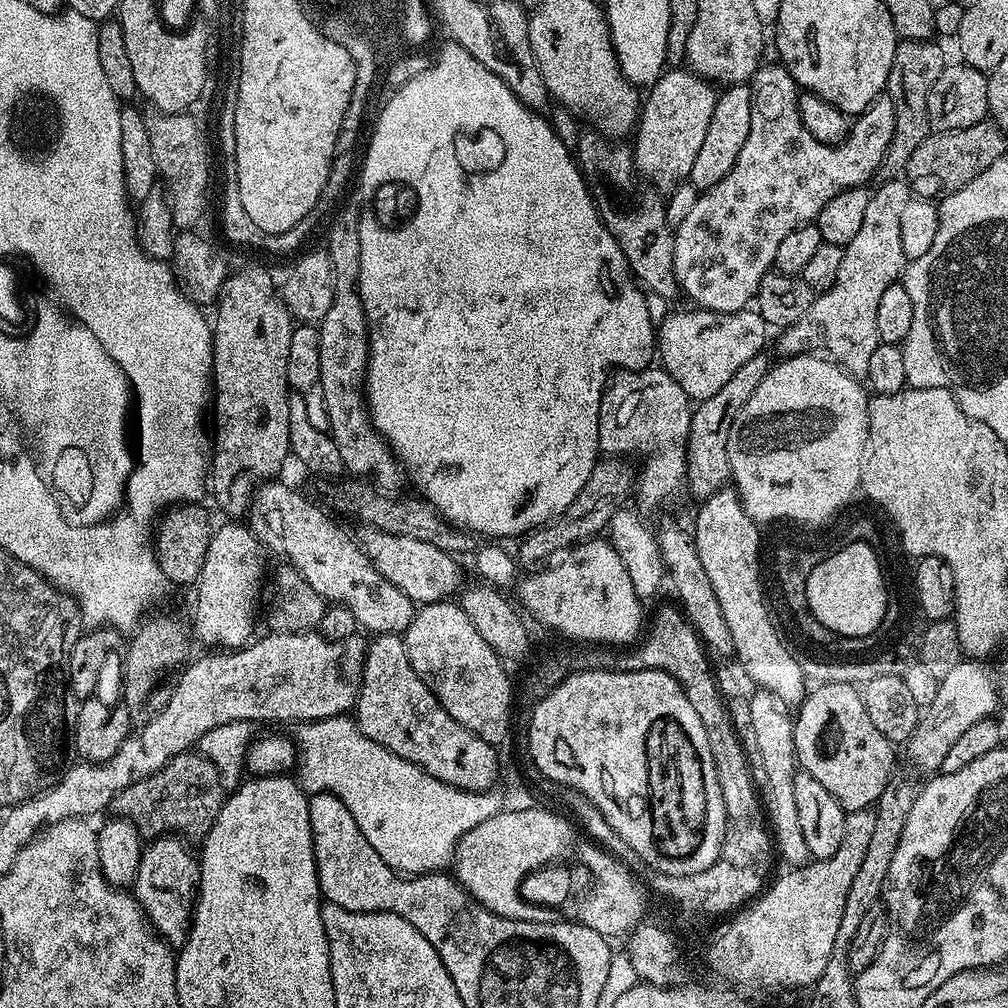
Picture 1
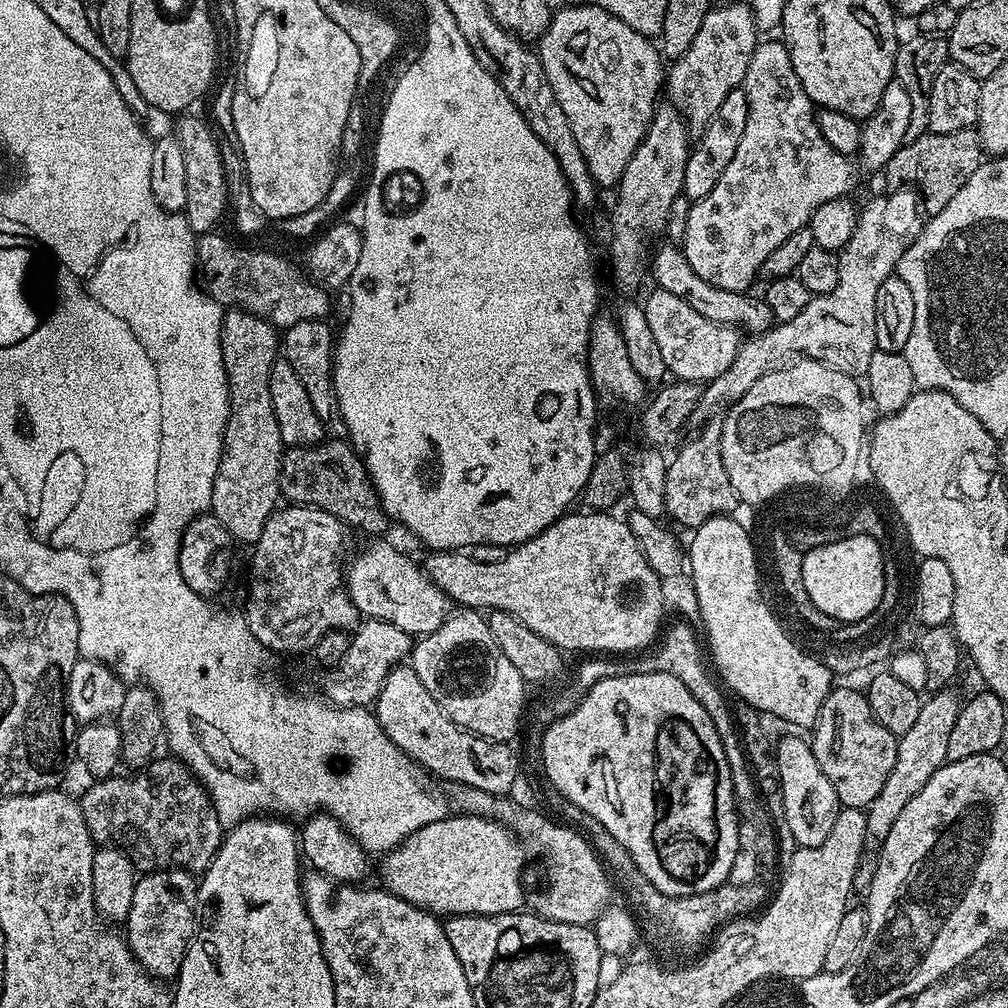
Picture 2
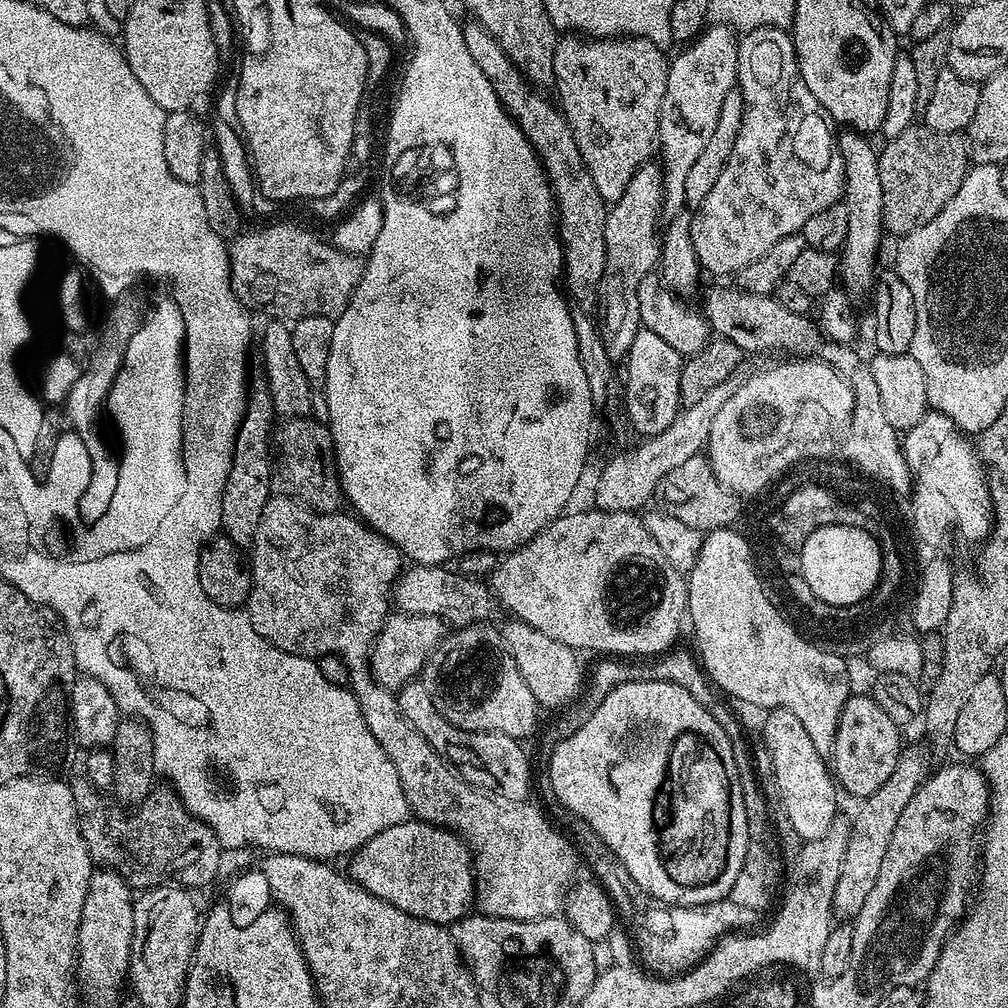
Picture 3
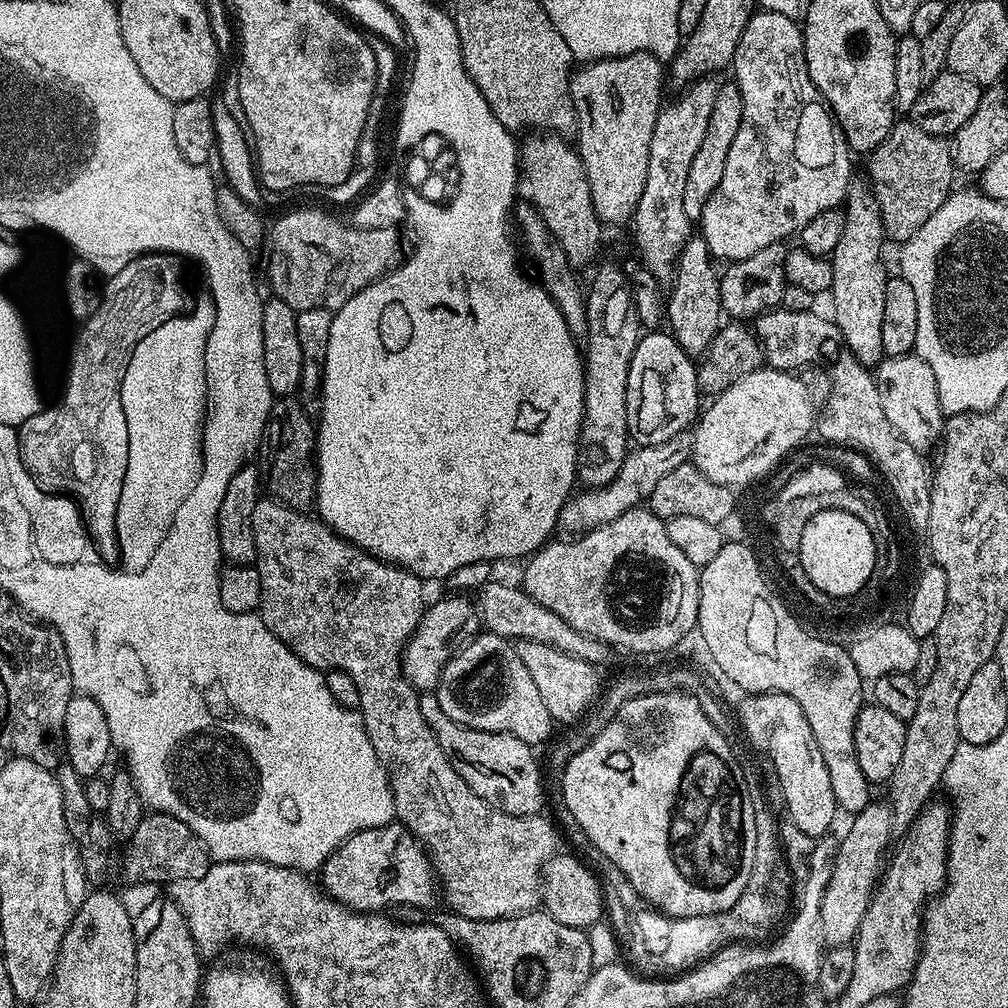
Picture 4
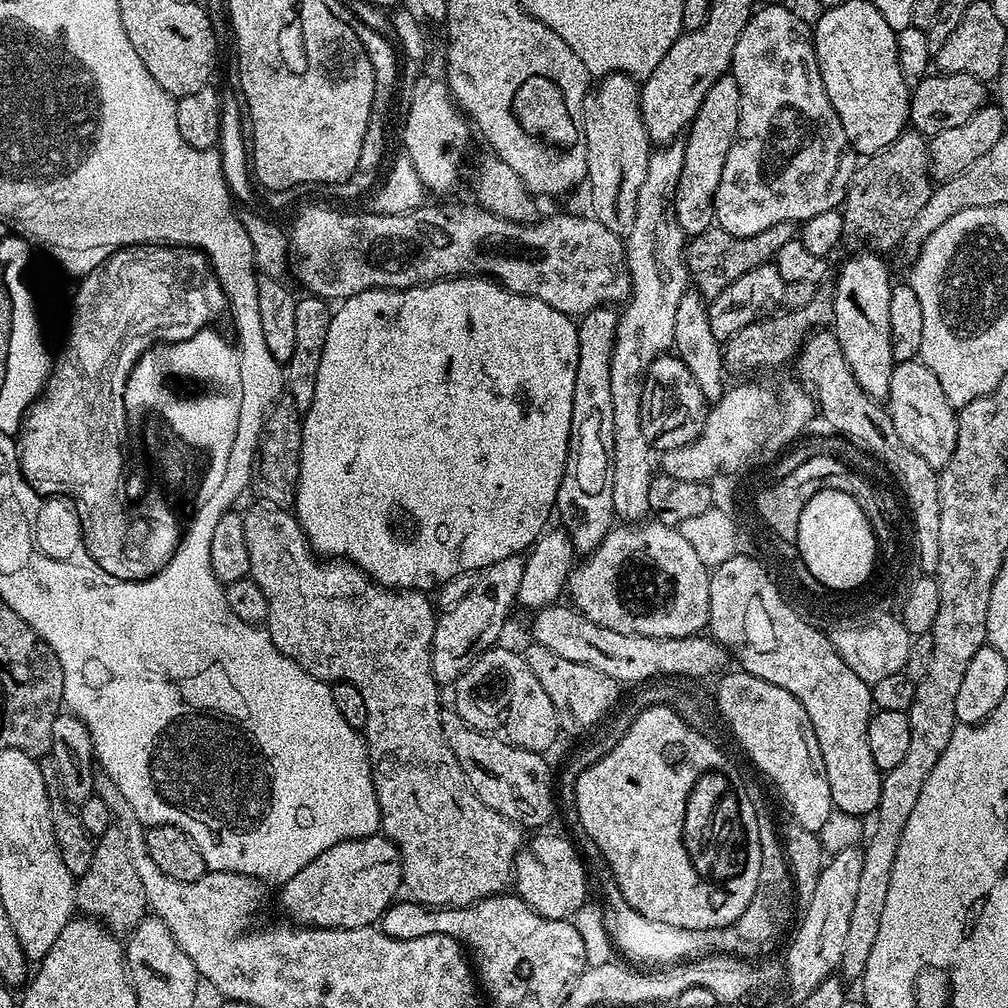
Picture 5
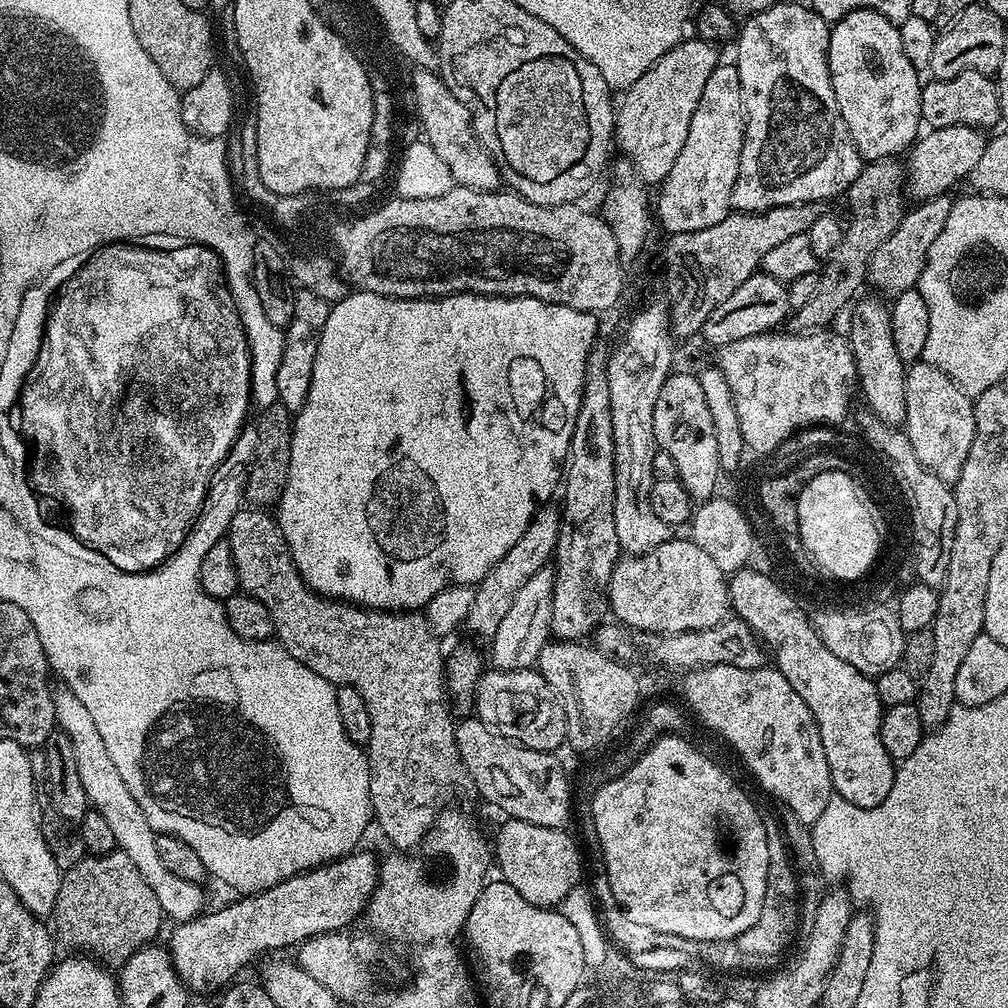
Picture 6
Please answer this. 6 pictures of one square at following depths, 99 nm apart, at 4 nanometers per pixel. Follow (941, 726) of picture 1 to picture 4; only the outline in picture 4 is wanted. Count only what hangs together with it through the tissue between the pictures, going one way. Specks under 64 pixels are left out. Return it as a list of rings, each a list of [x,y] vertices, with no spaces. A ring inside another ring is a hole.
[[[870,802],[851,817],[852,825],[845,830],[844,837],[839,837],[836,845],[830,882],[826,882],[820,903],[820,934],[825,945],[852,944],[857,930],[862,926],[868,903],[872,901],[874,887],[882,870],[880,858],[888,846],[888,838],[894,834],[892,809],[887,803],[876,803]]]

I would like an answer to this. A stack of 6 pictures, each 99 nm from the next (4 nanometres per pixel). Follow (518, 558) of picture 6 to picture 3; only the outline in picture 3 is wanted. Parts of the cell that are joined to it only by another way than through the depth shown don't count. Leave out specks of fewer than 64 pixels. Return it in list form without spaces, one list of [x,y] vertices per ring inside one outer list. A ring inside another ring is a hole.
[[[392,614],[372,644],[370,671],[382,687],[399,690],[423,673],[424,664],[446,635],[445,621],[438,616]]]

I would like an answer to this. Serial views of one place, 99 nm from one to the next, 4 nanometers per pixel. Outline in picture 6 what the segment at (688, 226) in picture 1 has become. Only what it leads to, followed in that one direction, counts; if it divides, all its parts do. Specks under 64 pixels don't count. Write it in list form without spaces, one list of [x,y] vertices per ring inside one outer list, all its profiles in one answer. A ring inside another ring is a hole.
[[[777,2],[770,6],[770,10],[762,10],[758,14],[747,17],[739,25],[738,35],[735,37],[736,57],[734,63],[738,70],[738,78],[742,82],[742,102],[744,103],[744,145],[742,146],[742,158],[738,166],[738,178],[734,182],[732,191],[732,207],[738,212],[765,212],[774,206],[786,206],[787,204],[814,204],[828,202],[831,196],[847,193],[848,187],[858,178],[862,167],[861,161],[856,158],[844,160],[844,144],[846,148],[846,133],[842,114],[838,110],[838,102],[834,98],[834,86],[830,82],[830,70],[828,69],[828,34],[829,21],[823,20],[807,3],[784,4]]]

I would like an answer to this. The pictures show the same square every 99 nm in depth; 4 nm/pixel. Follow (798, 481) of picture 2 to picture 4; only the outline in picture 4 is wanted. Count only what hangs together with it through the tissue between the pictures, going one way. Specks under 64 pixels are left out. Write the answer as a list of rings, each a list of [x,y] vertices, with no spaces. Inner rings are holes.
[[[765,366],[738,378],[728,389],[711,401],[712,405],[701,411],[691,433],[691,463],[695,464],[710,482],[729,486],[748,484],[759,476],[764,476],[772,467],[775,469],[795,449],[809,439],[808,431],[815,429],[818,423],[818,402],[812,388],[803,380],[802,375],[793,372],[780,372],[776,368]]]

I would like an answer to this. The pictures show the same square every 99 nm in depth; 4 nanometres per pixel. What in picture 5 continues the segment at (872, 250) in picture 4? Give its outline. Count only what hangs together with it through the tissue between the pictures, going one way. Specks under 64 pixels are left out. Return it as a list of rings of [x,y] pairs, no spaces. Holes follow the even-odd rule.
[[[863,250],[857,256],[852,256],[840,268],[840,281],[834,284],[834,333],[841,346],[846,364],[853,371],[862,390],[870,398],[884,402],[890,394],[890,378],[897,362],[890,350],[890,294],[893,281],[888,280],[888,268],[884,265],[885,257],[871,250]]]

